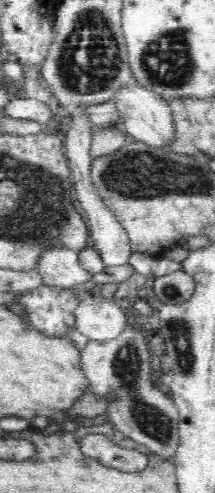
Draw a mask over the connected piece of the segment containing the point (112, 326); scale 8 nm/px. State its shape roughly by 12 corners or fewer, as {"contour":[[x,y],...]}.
{"contour":[[98,292],[79,293],[75,328],[107,342],[126,327],[125,312]]}

